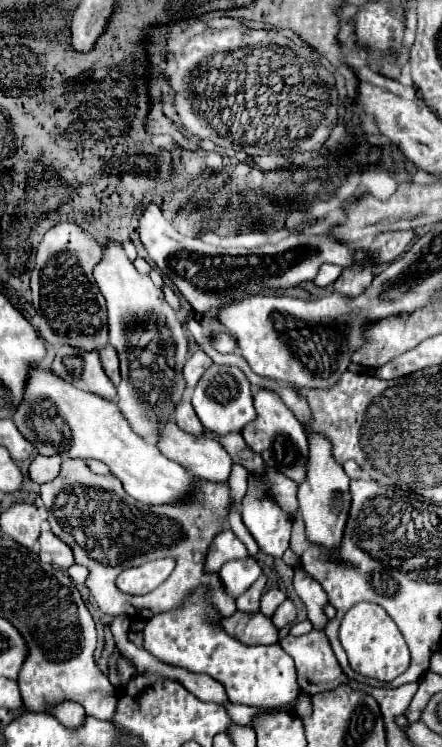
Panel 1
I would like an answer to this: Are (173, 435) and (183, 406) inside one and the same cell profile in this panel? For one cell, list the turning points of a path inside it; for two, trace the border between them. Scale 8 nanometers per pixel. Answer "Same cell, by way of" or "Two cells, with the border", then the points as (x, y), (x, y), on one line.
Two cells, with the border (174, 419), (174, 421), (177, 423), (177, 426), (179, 426), (179, 428), (182, 428), (184, 431), (190, 432), (191, 434), (203, 435)

